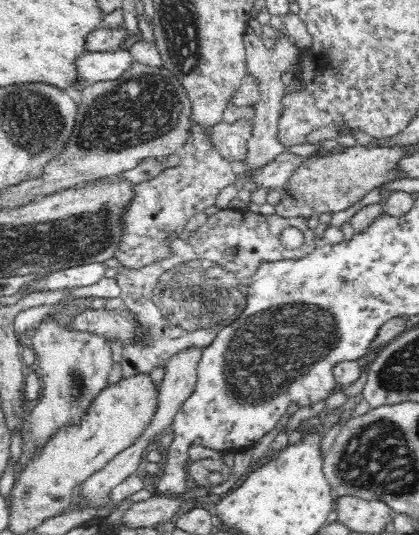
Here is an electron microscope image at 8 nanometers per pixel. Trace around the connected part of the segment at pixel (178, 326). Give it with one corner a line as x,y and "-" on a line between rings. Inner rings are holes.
220,209
216,214
209,215
207,221
193,232
191,238
188,239
185,235
172,243
174,254
171,259
140,270
123,268
118,271
115,283
121,289
123,307
133,315
135,323
141,330
138,337
133,337
129,344
123,344
120,359
123,378
135,374
150,374
152,368
165,365
167,360
181,349
193,345
203,348
209,346
216,334
236,320
244,310
251,278
264,263
299,259
311,254
317,247
317,232
306,226
307,223
301,222
301,218
297,217
285,218
278,214
265,216
244,209
-
285,228
296,228
301,231
305,242
299,250
290,250
281,243

